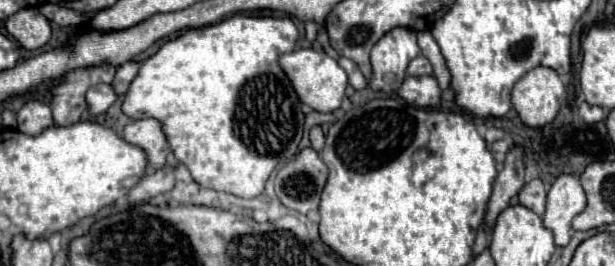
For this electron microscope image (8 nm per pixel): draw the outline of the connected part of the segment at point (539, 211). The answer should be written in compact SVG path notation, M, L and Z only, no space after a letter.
M534 179L530 183L526 183L518 195L520 203L524 207L528 207L530 211L534 211L536 215L544 215L544 209L546 209L546 189L544 189L544 183L540 179Z

